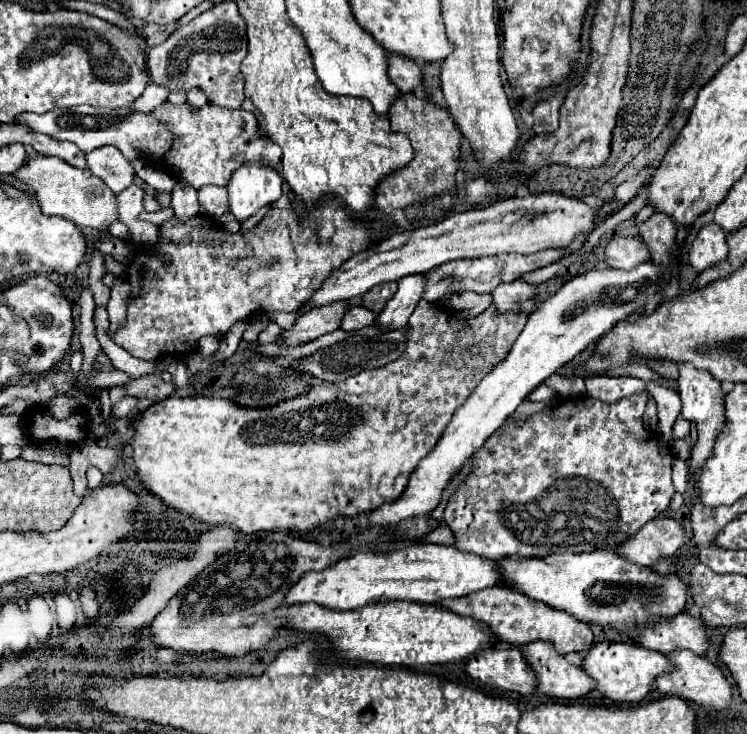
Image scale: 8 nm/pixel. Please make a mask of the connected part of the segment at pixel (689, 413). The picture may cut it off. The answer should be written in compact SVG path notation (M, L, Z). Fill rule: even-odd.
M677 362L677 368L679 368L679 382L681 382L681 402L683 402L683 410L681 414L689 420L689 422L695 422L697 426L697 432L699 432L699 438L693 446L693 456L691 456L691 468L693 468L693 482L697 480L699 476L699 470L703 466L703 462L711 456L711 450L713 450L713 444L715 444L715 438L717 434L721 432L721 426L723 426L723 416L725 416L725 394L721 390L721 382L705 372L705 370L697 370L693 368L693 364L689 362Z

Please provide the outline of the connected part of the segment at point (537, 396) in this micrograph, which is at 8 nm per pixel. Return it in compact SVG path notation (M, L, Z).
M542 383L533 392L531 392L527 398L531 402L542 402L551 400L556 395L557 393L554 390L550 389L544 383Z

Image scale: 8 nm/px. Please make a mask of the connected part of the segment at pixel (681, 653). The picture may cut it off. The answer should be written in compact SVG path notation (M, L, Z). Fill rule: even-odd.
M675 650L675 652L669 652L667 656L673 662L675 670L667 672L667 674L663 674L663 676L659 676L655 680L657 690L661 694L679 696L679 698L683 698L687 702L695 702L695 704L701 704L701 706L713 708L713 710L723 710L723 708L729 706L729 702L731 702L731 686L729 686L725 674L715 664L711 664L703 656L693 654L691 650Z

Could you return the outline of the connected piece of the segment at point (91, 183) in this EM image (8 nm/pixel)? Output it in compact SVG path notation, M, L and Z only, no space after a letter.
M35 156L27 160L13 176L33 190L41 212L47 216L61 216L81 228L95 228L99 232L107 232L109 224L117 220L115 196L109 188L105 188L105 182L97 180L97 176L89 170L79 170L65 164L61 158Z

